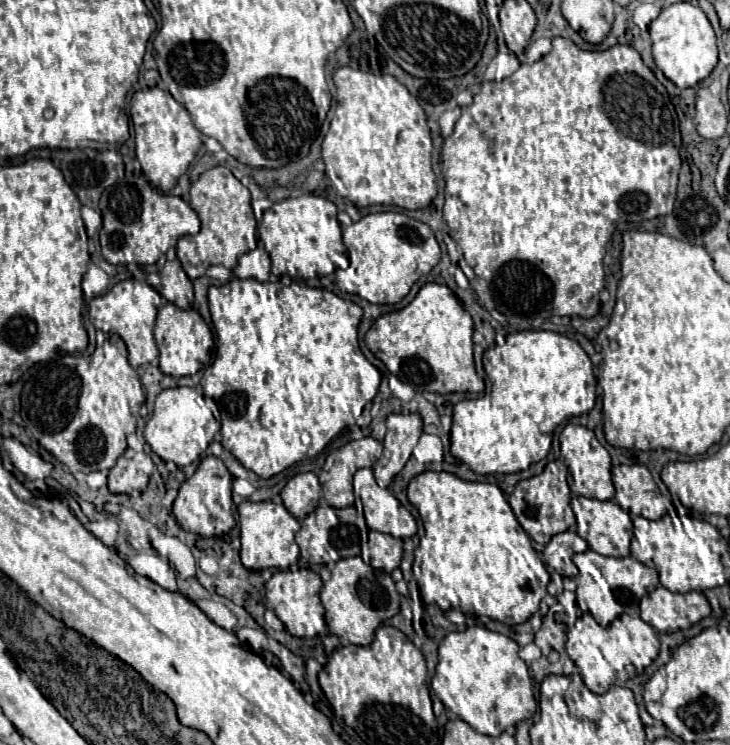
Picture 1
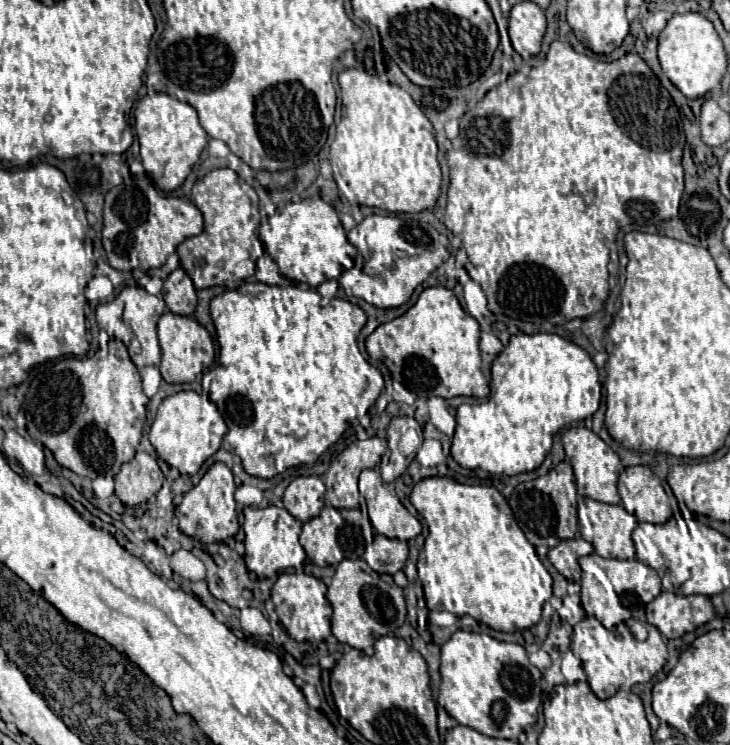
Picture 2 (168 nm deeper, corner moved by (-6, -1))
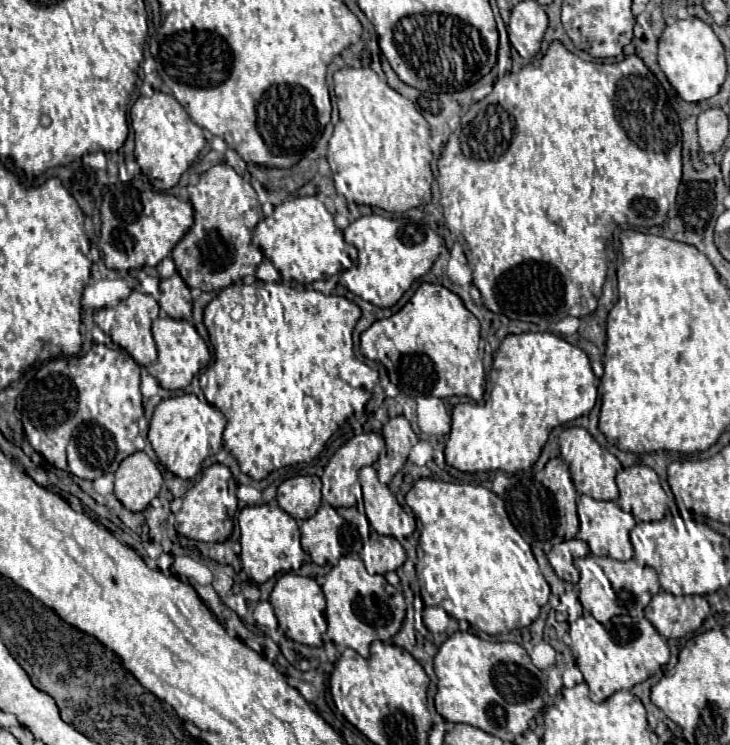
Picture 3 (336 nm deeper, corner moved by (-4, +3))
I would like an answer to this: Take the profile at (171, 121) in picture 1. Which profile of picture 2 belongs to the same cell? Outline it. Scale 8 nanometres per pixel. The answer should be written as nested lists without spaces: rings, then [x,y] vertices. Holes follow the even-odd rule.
[[[163,92],[139,100],[135,110],[135,130],[141,144],[143,168],[153,184],[163,192],[173,192],[183,184],[209,138],[199,124],[195,108]]]

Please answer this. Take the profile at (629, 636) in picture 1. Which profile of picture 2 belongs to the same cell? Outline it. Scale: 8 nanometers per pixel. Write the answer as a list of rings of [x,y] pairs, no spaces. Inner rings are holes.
[[[587,616],[583,618],[575,628],[573,628],[573,638],[571,638],[571,650],[575,656],[581,658],[583,670],[587,674],[587,682],[591,690],[597,694],[597,698],[605,700],[611,698],[619,688],[631,688],[635,684],[651,680],[665,664],[667,660],[667,644],[661,638],[659,630],[651,624],[645,623],[649,636],[647,640],[639,642],[633,638],[631,630],[627,624],[622,623],[615,626],[613,630],[607,630],[597,618]]]

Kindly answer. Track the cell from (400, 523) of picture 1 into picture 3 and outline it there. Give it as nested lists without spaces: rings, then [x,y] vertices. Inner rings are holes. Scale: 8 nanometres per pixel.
[[[361,468],[358,478],[365,502],[365,514],[372,530],[397,540],[411,536],[415,530],[415,518],[411,518],[401,508],[391,490],[377,480],[375,468]]]

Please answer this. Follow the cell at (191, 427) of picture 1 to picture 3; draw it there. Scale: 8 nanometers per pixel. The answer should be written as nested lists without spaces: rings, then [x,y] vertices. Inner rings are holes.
[[[181,394],[159,402],[153,412],[149,442],[159,462],[179,478],[193,478],[205,458],[217,454],[223,446],[225,416],[207,402],[201,402],[195,394]]]

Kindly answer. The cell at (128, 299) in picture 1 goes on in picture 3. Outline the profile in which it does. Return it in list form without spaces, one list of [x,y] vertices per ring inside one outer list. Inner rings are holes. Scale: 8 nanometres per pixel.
[[[133,290],[129,294],[129,298],[119,302],[117,306],[113,306],[109,310],[97,310],[95,312],[95,324],[107,336],[111,336],[111,340],[115,344],[119,344],[123,350],[127,350],[139,366],[147,368],[147,366],[151,366],[157,360],[157,348],[155,348],[155,340],[153,340],[153,334],[151,334],[151,322],[157,316],[159,316],[157,300],[153,300],[149,294]]]

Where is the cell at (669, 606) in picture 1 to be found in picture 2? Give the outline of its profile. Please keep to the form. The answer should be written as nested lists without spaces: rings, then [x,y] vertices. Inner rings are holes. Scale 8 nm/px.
[[[663,590],[647,604],[647,622],[665,638],[681,638],[685,632],[695,630],[691,608],[713,608],[709,599],[703,595],[681,596]]]

